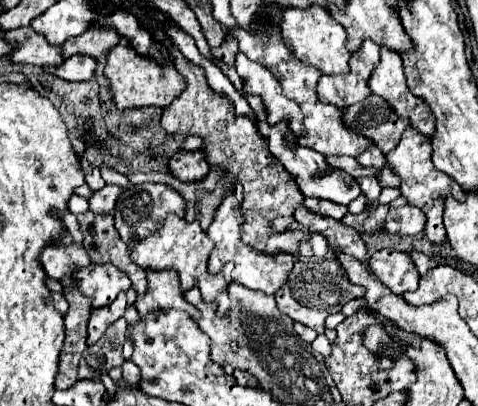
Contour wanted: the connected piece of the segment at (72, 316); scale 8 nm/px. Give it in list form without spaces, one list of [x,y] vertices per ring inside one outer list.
[[[64,276],[64,296],[70,302],[70,310],[64,316],[66,322],[66,342],[60,352],[60,370],[56,374],[56,390],[70,388],[78,378],[78,362],[86,350],[86,324],[90,318],[90,302],[74,288],[74,280]]]

